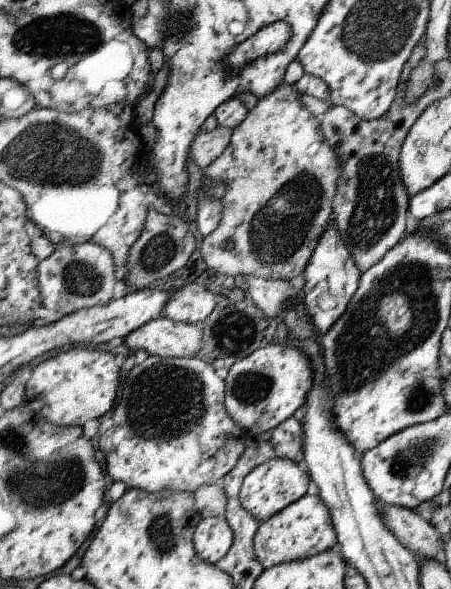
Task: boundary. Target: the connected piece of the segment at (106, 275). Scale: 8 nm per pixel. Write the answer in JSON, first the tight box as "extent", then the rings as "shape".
{"extent":[39,243,119,316],"shape":[[[84,243],[63,247],[58,244],[56,254],[43,260],[39,266],[44,306],[60,312],[60,316],[66,316],[96,305],[110,303],[119,278],[117,272],[114,254],[103,245]]]}

